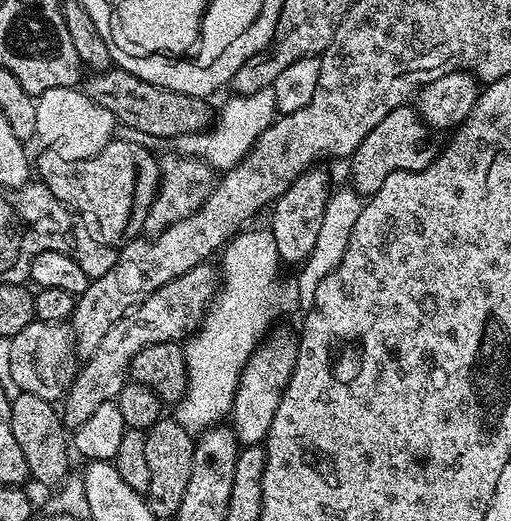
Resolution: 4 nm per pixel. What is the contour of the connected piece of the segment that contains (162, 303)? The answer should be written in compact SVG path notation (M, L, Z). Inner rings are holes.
M208 263L194 266L186 271L186 275L166 283L166 287L158 287L158 291L135 305L125 317L114 323L114 327L110 327L110 331L106 331L102 343L98 343L96 350L81 364L84 366L81 367L80 374L71 378L70 386L62 398L65 426L81 425L96 408L102 407L102 403L115 401L130 380L132 360L134 355L138 355L138 351L142 351L147 345L163 341L179 342L180 336L187 329L192 331L197 328L217 294L218 283L212 278L215 271Z

